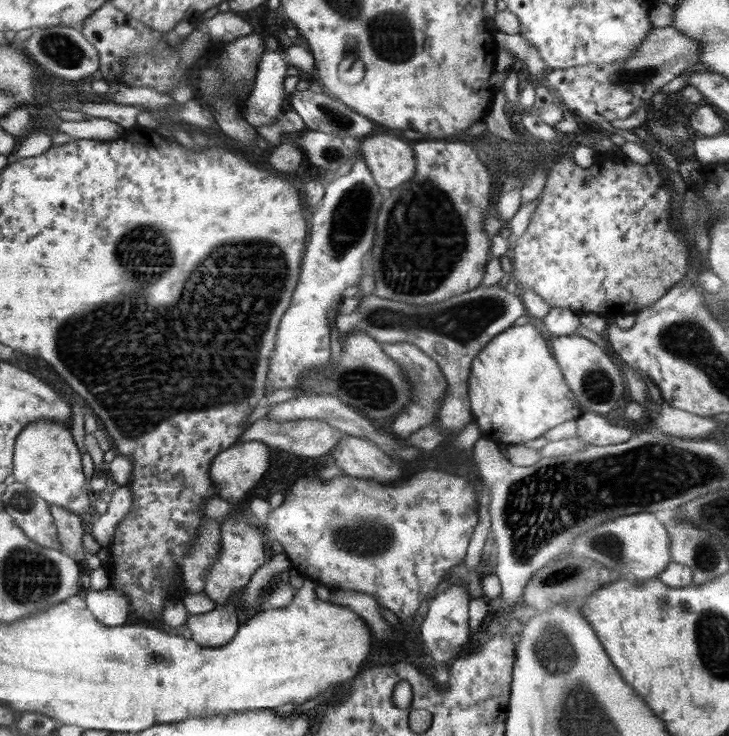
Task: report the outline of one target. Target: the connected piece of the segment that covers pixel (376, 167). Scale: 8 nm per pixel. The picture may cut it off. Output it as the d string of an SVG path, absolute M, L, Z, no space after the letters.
M368 136L359 139L358 155L370 169L379 188L392 190L415 176L413 146L394 136Z

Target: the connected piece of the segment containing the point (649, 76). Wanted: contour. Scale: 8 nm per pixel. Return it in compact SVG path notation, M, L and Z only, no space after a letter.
M672 26L665 28L651 28L650 33L643 38L641 45L630 55L630 59L622 63L594 65L586 64L566 69L548 70L544 86L548 86L554 95L563 98L561 104L580 118L600 122L600 120L613 121L626 118L637 108L642 108L650 102L654 94L660 91L665 84L682 74L684 70L698 63L701 46L698 41L691 39L689 36L680 34Z

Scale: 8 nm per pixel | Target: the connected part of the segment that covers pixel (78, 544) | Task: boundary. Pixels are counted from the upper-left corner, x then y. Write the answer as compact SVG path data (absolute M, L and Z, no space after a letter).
M50 505L49 508L57 528L60 552L70 555L76 562L87 558L88 556L82 548L84 536L82 519L64 508L54 505Z

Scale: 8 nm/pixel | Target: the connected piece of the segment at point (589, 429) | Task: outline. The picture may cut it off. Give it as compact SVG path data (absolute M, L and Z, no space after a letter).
M584 410L577 418L577 436L588 445L606 446L626 442L634 432L625 427L616 427L598 413Z

